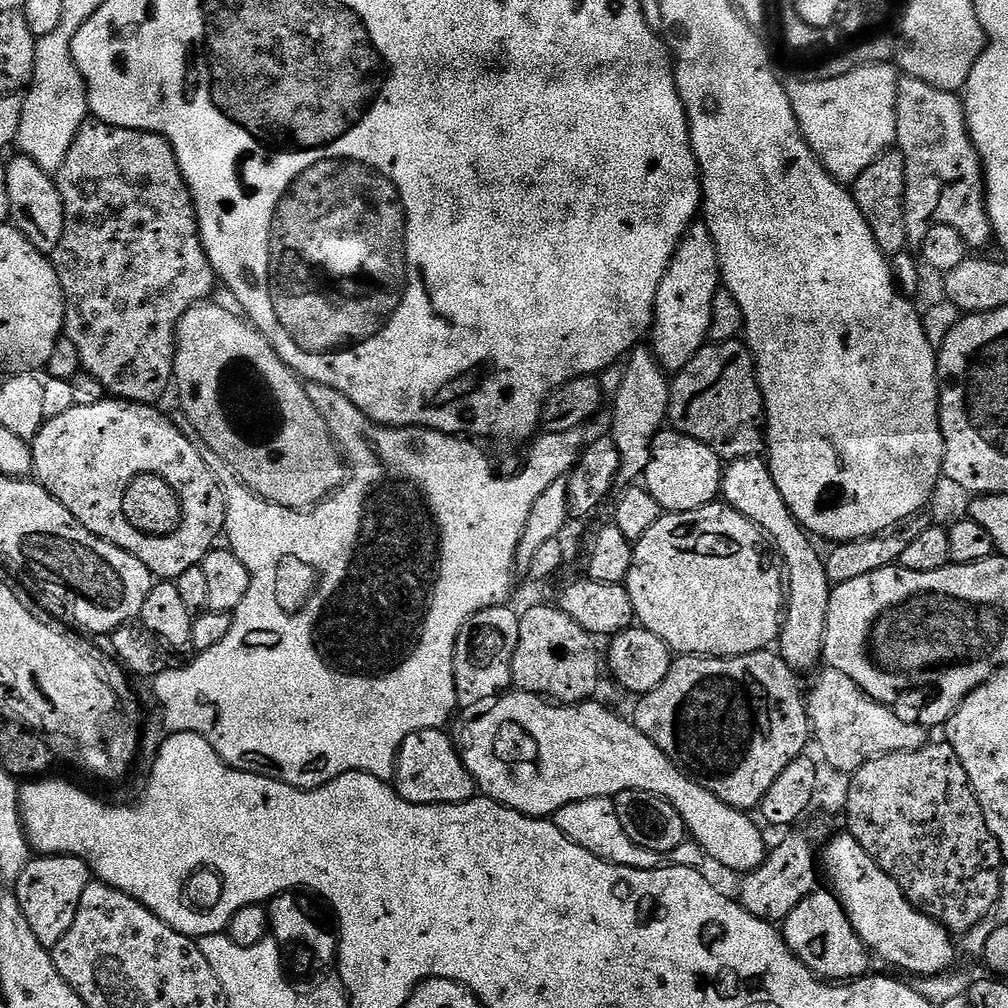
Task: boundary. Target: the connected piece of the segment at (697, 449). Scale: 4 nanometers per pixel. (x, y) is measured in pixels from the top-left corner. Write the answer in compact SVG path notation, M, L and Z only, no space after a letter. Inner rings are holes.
M661 430L653 438L652 453L642 475L642 484L665 513L698 510L721 495L722 457L719 452L710 450L710 446L681 432Z

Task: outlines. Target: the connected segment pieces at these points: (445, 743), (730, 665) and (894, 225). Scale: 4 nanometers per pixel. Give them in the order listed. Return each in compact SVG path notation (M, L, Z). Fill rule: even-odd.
M427 728L410 734L396 754L394 787L396 793L411 804L465 804L477 795L472 775L460 761L451 735L444 728Z
M772 650L727 658L681 655L658 687L637 699L640 701L636 704L634 723L638 731L658 746L658 750L672 759L673 764L703 781L708 791L722 803L732 808L752 810L759 805L784 767L805 755L804 747L810 744L806 696L802 688L800 692L796 679L797 673L784 657Z
M889 150L881 154L857 180L851 181L850 191L862 218L874 234L874 242L891 258L909 247L904 217L904 195L906 194L906 162L898 150Z

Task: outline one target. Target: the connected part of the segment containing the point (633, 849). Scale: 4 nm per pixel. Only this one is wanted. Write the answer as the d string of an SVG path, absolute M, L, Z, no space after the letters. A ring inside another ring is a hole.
M595 796L589 800L564 804L555 812L554 823L558 826L558 830L562 830L562 834L566 838L570 838L570 842L582 846L582 850L594 854L599 860L605 860L608 864L641 868L642 870L661 867L661 853L646 850L642 846L630 842L626 830L622 830L622 822L618 822L615 799Z

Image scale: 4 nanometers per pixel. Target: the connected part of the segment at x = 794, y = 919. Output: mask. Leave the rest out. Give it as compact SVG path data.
M817 890L809 894L782 921L782 935L786 946L813 976L825 982L851 982L869 975L870 953L852 928L844 907L831 890Z

